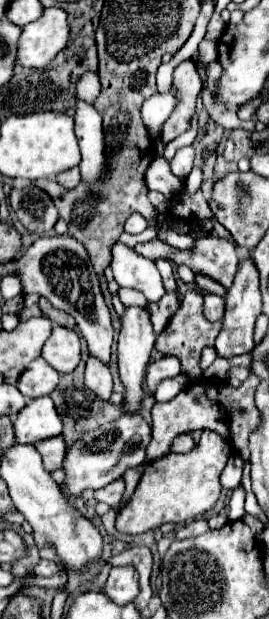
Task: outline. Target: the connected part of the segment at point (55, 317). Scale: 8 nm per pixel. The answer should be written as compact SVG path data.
M40 297L40 309L42 309L42 313L44 313L52 323L62 325L62 327L70 327L70 329L76 327L74 319L72 319L68 313L64 313L64 311L60 311L60 309L54 309L44 297Z

